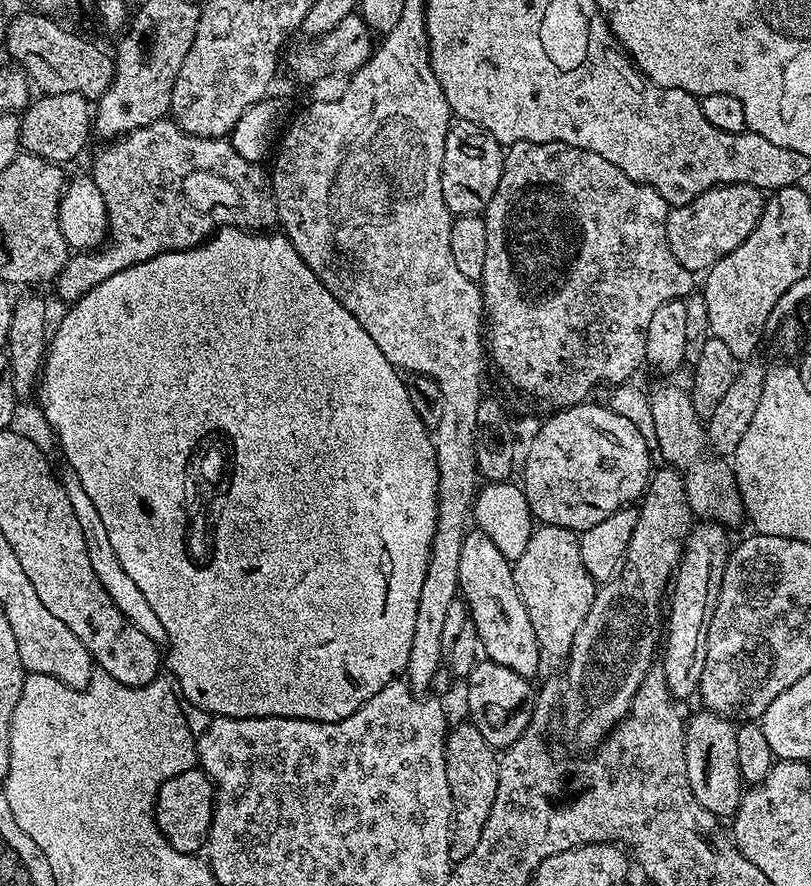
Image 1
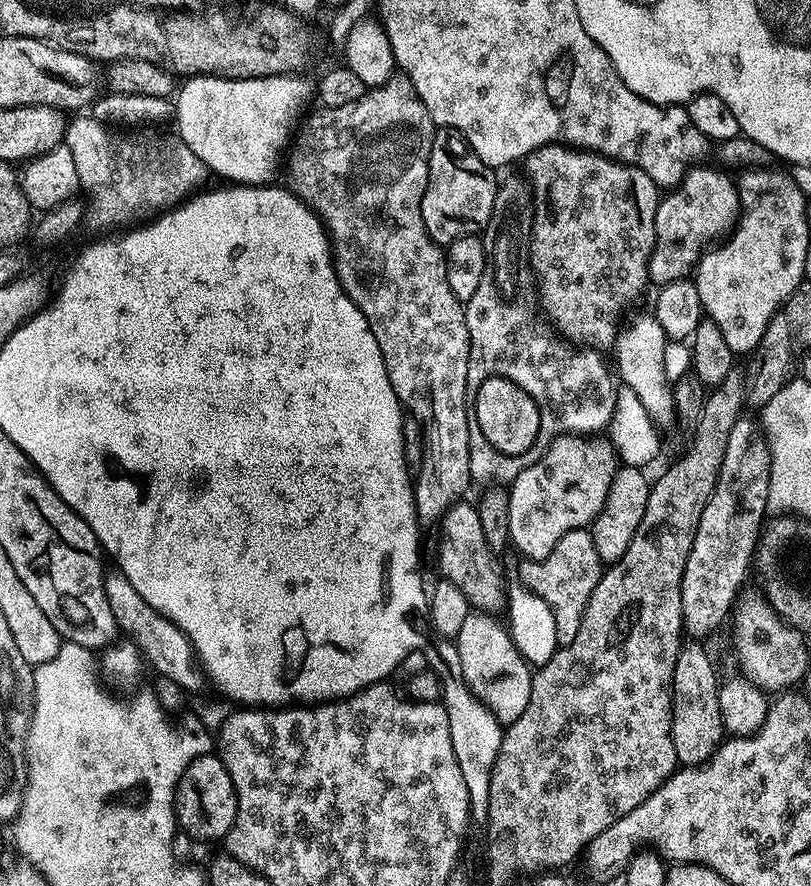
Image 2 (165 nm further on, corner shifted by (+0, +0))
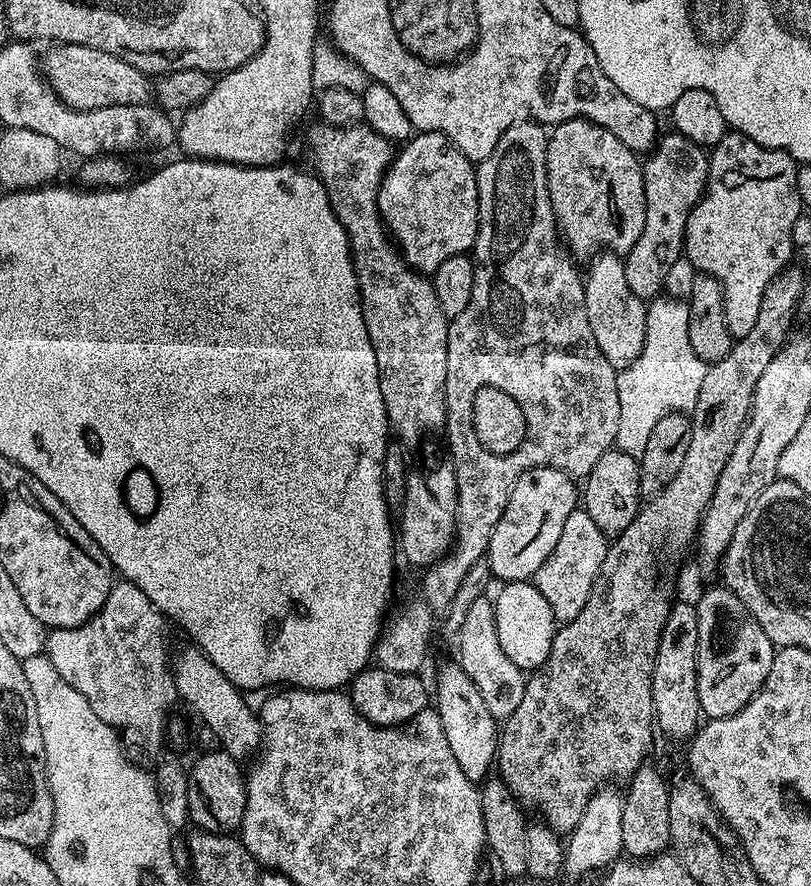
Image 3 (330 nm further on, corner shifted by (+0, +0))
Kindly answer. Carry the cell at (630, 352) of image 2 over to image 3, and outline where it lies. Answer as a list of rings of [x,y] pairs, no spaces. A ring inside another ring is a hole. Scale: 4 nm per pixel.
[[[603,251],[587,265],[588,276],[583,277],[586,318],[590,318],[590,330],[598,342],[598,350],[606,354],[606,362],[617,370],[626,367],[638,354],[646,338],[646,314],[648,304],[630,290],[626,283],[624,261],[615,252]]]

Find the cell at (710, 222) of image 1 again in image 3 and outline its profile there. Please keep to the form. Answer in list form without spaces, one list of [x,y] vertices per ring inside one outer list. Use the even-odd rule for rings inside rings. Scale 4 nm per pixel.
[[[672,130],[669,133],[669,136],[661,135],[657,139],[647,157],[649,160],[643,161],[646,226],[642,226],[638,242],[634,242],[634,246],[623,257],[626,283],[645,302],[663,293],[666,270],[678,262],[684,250],[686,218],[708,187],[709,153],[680,132]]]

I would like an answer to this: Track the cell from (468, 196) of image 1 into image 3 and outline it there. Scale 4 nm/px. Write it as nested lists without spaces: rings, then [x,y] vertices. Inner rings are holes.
[[[417,131],[403,145],[404,148],[395,153],[388,165],[384,181],[378,190],[378,206],[380,217],[388,229],[404,263],[415,268],[421,274],[435,272],[446,258],[462,256],[473,251],[478,234],[478,182],[473,161],[462,154],[440,132]]]

